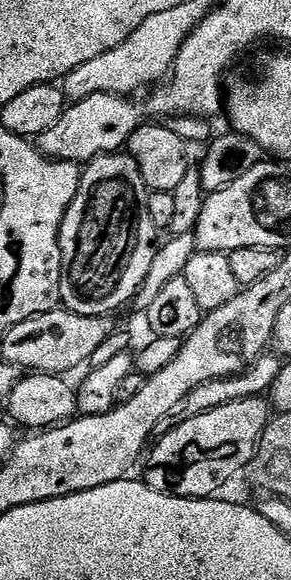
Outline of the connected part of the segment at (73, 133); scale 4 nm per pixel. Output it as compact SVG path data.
M97 94L67 105L66 110L36 140L39 154L53 158L56 162L85 164L101 154L119 153L129 143L132 132L143 125L142 110L129 97L121 94Z

